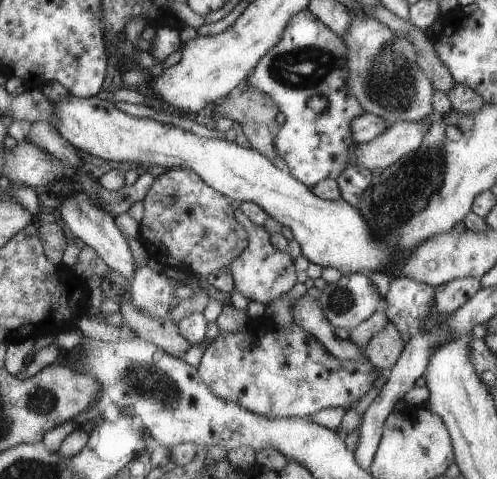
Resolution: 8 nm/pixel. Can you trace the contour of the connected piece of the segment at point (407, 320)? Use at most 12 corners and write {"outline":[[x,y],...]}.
{"outline":[[397,276],[384,296],[406,343],[433,308],[435,288]]}

